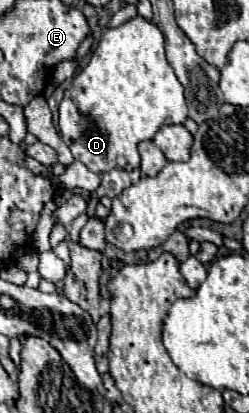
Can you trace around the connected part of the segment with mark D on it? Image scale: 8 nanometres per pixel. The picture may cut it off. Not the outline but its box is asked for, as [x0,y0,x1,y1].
[60,17,188,173]

